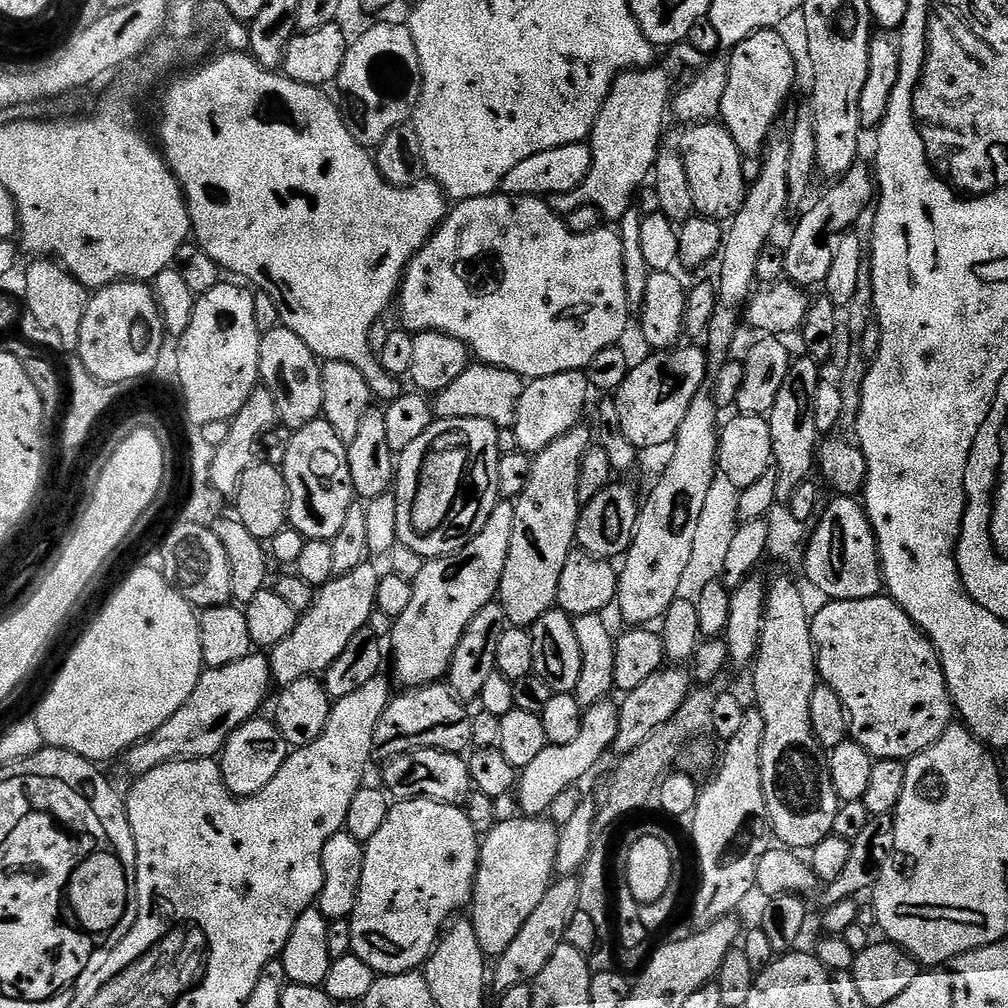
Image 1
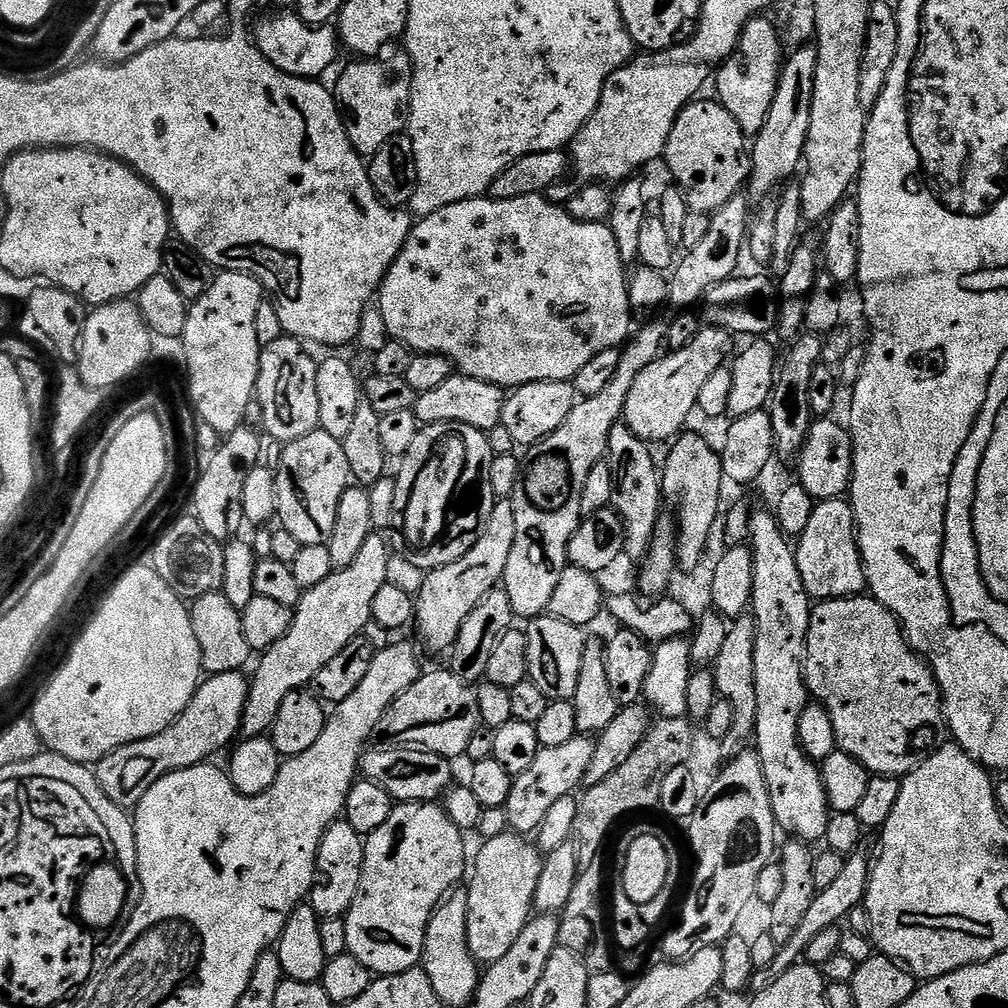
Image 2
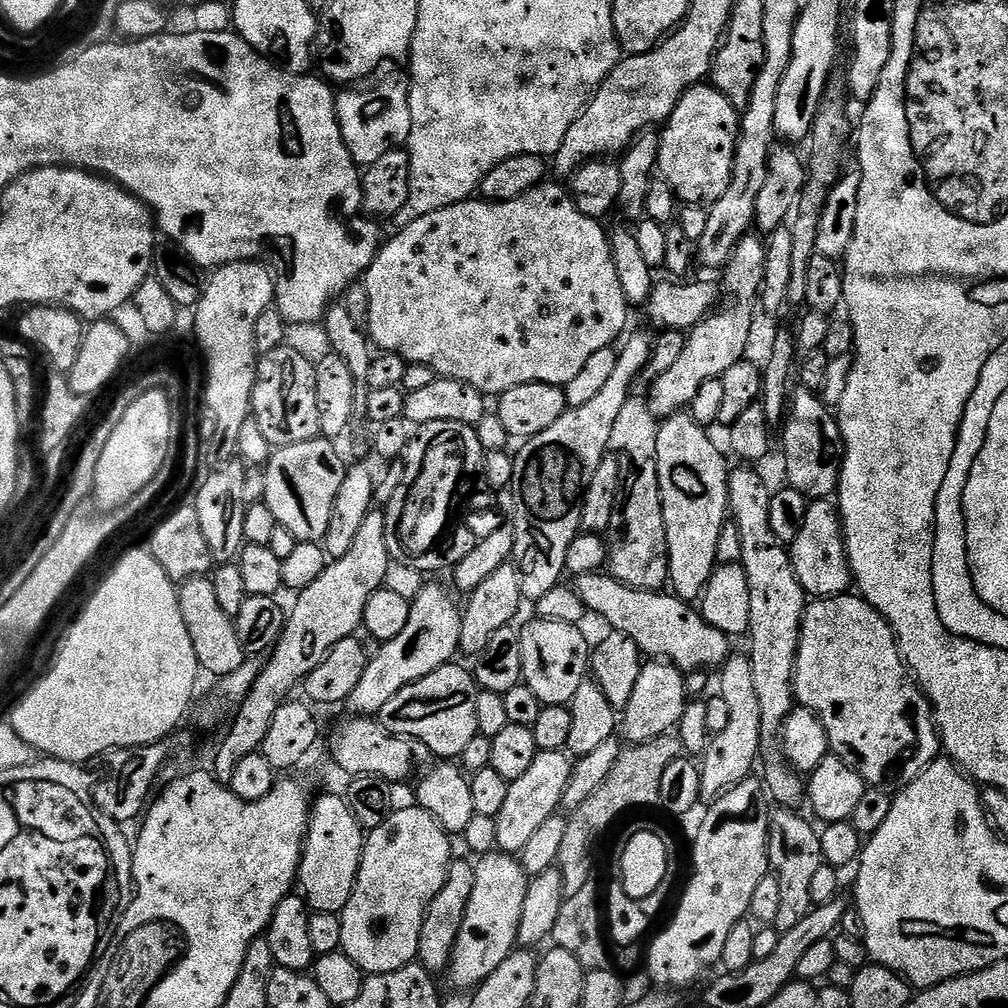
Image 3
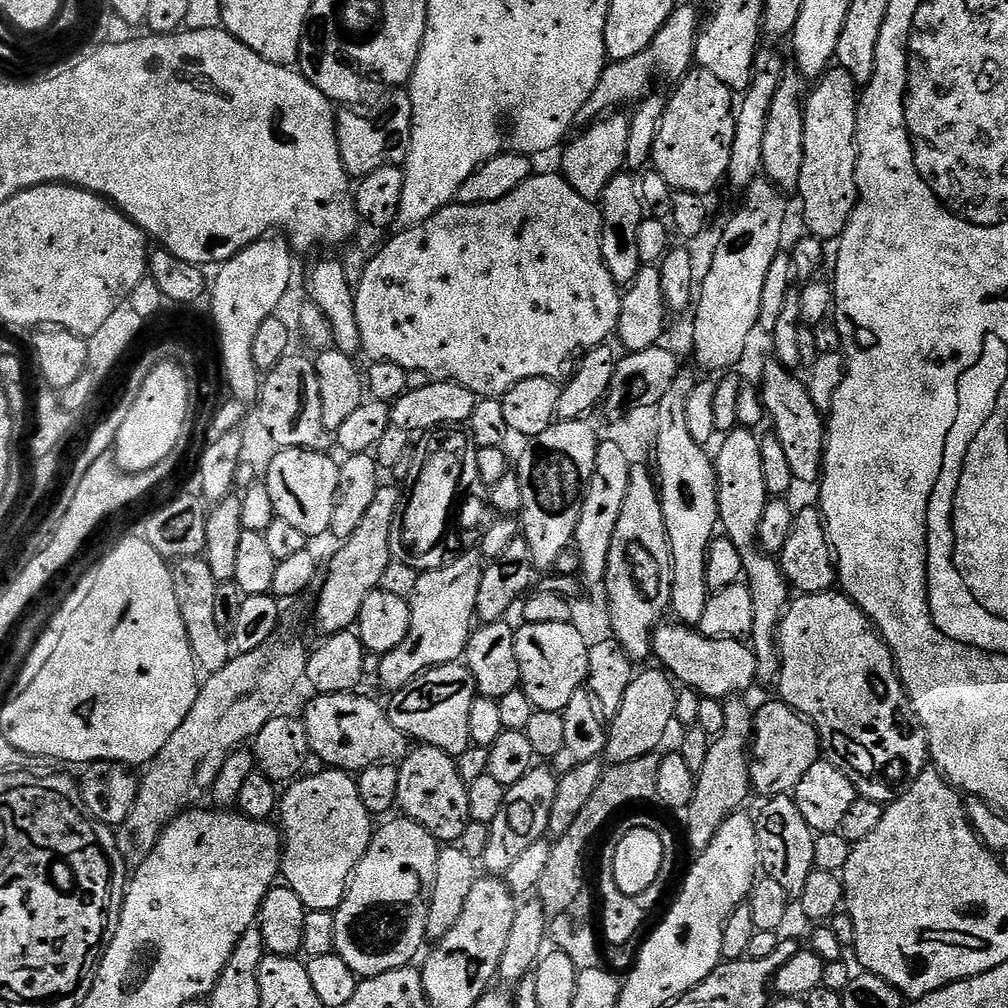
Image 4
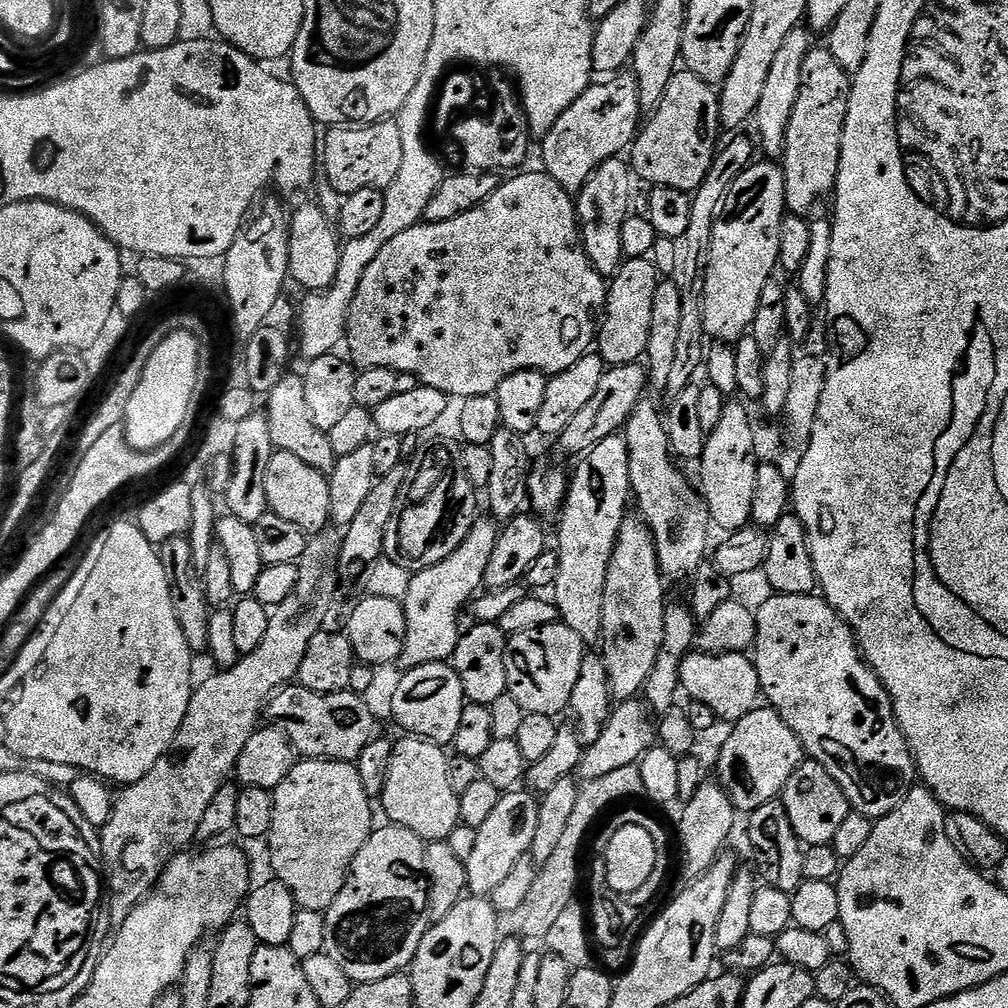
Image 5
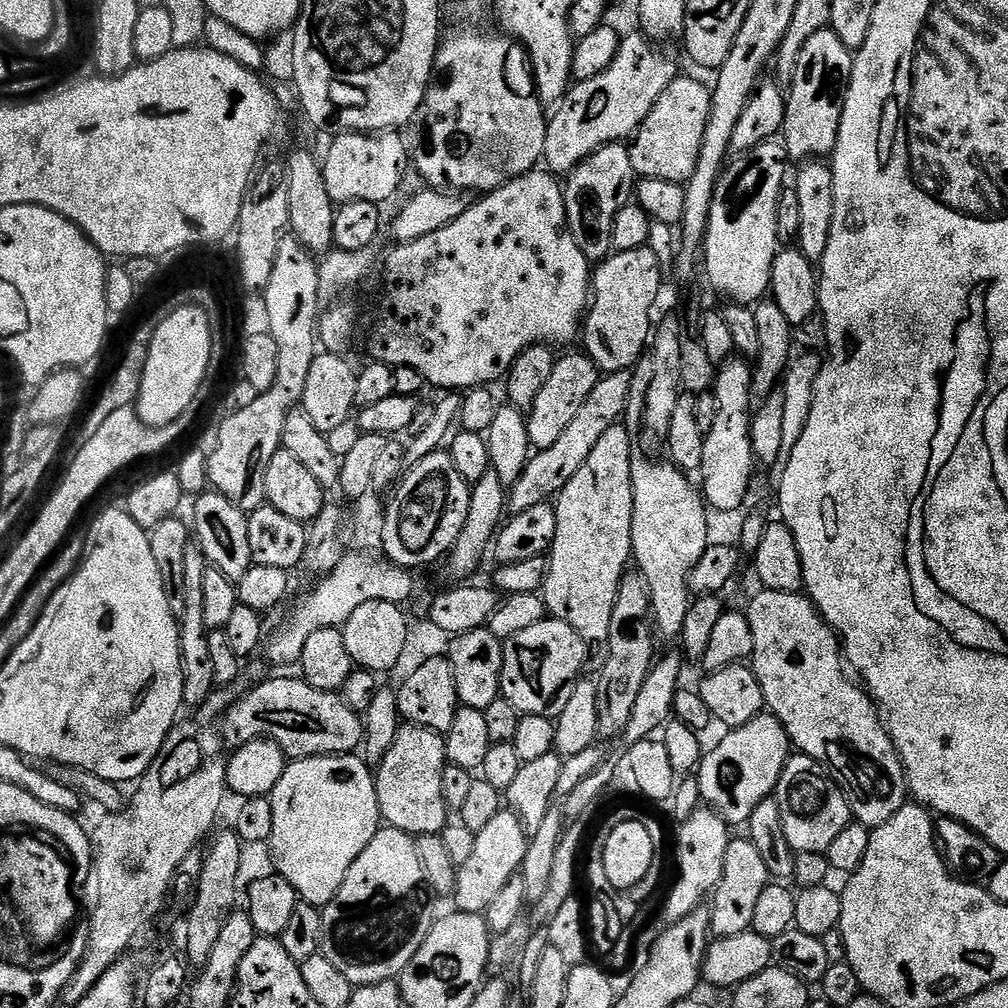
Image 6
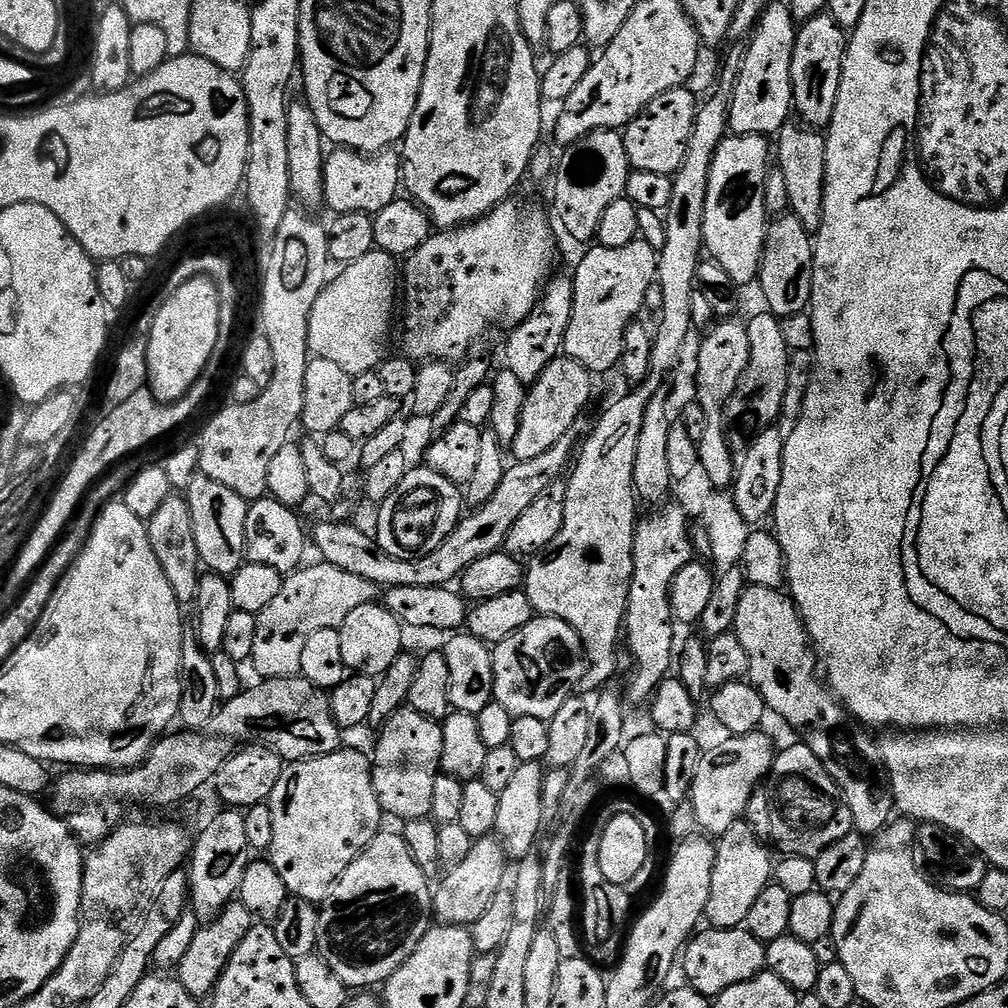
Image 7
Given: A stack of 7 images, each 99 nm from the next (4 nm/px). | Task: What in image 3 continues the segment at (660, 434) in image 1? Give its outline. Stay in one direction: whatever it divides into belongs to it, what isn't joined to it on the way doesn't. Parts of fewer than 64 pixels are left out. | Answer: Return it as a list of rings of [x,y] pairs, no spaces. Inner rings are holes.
[[[756,234],[744,236],[738,242],[731,258],[722,269],[724,275],[722,288],[727,295],[728,292],[732,295],[732,301],[725,306],[724,312],[717,311],[707,316],[701,324],[691,329],[687,333],[678,362],[674,362],[674,366],[670,366],[666,374],[652,381],[650,385],[652,393],[647,394],[646,401],[655,417],[667,418],[687,409],[691,405],[694,394],[698,394],[699,388],[702,387],[702,382],[719,380],[726,370],[730,370],[730,366],[744,359],[746,338],[754,315],[754,301],[759,297],[760,286],[764,283],[765,247],[765,241]]]

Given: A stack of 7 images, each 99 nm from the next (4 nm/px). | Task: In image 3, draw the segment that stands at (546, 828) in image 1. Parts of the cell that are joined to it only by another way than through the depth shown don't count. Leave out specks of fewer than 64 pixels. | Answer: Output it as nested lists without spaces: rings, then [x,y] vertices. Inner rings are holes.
[[[499,850],[475,861],[474,891],[466,902],[466,918],[458,930],[452,958],[448,961],[446,977],[456,988],[475,990],[506,958],[518,944],[518,922],[522,918],[522,902],[526,902],[529,875],[515,855]]]

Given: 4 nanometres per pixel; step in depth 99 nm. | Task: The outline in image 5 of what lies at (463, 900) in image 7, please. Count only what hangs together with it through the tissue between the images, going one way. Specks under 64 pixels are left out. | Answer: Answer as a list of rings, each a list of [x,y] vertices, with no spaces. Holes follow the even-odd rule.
[[[513,790],[501,795],[498,807],[486,818],[486,822],[482,822],[482,826],[476,829],[474,851],[470,854],[470,858],[464,861],[466,874],[468,875],[469,893],[485,898],[491,897],[492,892],[498,890],[501,882],[510,875],[510,870],[514,870],[514,865],[518,862],[518,858],[531,853],[534,833],[538,830],[539,810],[539,799],[531,791]]]

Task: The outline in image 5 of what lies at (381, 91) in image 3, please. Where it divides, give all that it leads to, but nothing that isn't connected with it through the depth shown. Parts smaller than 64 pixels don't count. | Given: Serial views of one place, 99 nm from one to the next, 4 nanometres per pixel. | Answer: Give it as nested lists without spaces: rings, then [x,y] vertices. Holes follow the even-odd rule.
[[[395,119],[377,120],[375,124],[332,126],[322,136],[322,172],[328,175],[328,184],[346,197],[354,190],[386,189],[398,170],[402,170],[402,134]]]

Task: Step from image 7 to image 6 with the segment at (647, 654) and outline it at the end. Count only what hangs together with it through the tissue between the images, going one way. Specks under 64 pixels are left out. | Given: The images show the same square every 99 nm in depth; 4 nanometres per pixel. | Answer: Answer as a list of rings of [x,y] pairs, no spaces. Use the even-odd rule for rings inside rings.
[[[636,450],[630,462],[632,483],[632,560],[643,576],[650,602],[654,628],[661,637],[679,637],[686,623],[686,610],[690,610],[693,595],[688,579],[698,566],[698,558],[708,549],[706,501],[691,484],[689,477],[675,464],[664,458],[653,458],[647,451]]]

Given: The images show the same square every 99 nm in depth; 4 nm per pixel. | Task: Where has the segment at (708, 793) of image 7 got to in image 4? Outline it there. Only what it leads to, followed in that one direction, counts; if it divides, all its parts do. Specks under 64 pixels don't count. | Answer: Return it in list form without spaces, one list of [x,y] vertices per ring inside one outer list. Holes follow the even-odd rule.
[[[773,698],[769,704],[755,709],[752,722],[752,743],[748,758],[748,778],[753,793],[761,792],[764,798],[791,793],[798,786],[798,782],[802,782],[802,774],[806,774],[806,770],[810,770],[810,766],[814,766],[814,762],[821,759],[821,756],[820,739],[815,726],[804,719],[800,713],[795,712],[789,704],[779,698]]]

